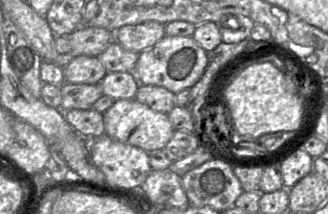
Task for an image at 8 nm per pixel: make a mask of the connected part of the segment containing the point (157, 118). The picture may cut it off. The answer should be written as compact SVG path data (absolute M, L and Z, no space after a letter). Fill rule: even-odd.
M118 99L103 113L105 134L112 139L139 147L147 152L164 149L172 138L174 127L168 114L158 112L133 99Z

